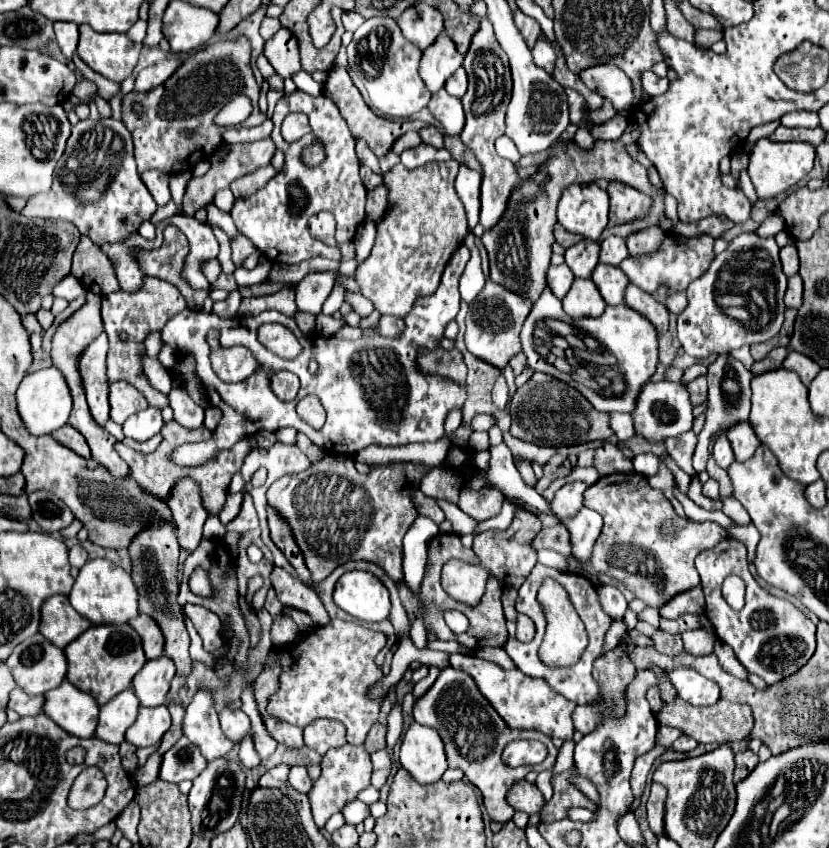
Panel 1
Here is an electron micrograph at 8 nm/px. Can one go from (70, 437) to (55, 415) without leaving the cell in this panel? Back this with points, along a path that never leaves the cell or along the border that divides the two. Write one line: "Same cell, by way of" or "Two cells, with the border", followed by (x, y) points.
Two cells, with the border (52, 435), (52, 432), (54, 432), (54, 430), (58, 430), (58, 428), (61, 428), (62, 426), (65, 426), (67, 423), (69, 423)

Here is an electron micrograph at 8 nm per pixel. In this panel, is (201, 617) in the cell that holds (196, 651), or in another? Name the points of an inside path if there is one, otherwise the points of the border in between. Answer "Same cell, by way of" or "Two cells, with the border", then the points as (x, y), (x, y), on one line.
Two cells, with the border (184, 614), (188, 615), (188, 618), (192, 621), (194, 628), (196, 628), (198, 634), (202, 637), (204, 650), (206, 650), (206, 652), (211, 653)

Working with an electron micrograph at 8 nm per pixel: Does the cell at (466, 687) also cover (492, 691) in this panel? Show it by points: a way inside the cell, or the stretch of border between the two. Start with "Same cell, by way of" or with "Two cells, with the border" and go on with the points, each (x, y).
Two cells, with the border (450, 665), (456, 670), (462, 670), (462, 672), (469, 674), (474, 679), (482, 696), (490, 702), (494, 710), (498, 712), (510, 728), (531, 730)

